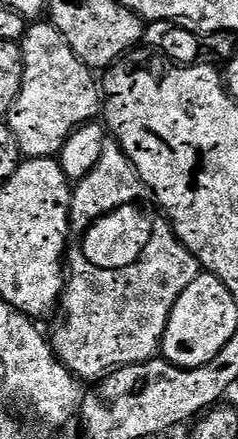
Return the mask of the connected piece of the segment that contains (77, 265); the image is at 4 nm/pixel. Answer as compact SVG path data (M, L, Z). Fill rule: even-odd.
M106 139L103 146L102 157L99 158L92 170L82 179L76 181L73 188L73 201L69 207L69 247L67 249L67 283L63 293L63 308L65 304L65 317L61 320L61 325L54 330L53 336L51 332L51 343L53 345L53 353L57 355L58 360L65 365L68 372L72 372L74 376L81 382L96 382L102 376L119 368L126 368L132 364L148 364L161 351L161 339L167 330L167 322L171 318L171 310L175 306L175 302L179 302L179 294L183 294L183 290L187 290L187 286L191 286L191 282L195 282L195 278L201 275L203 269L197 263L196 258L191 254L191 250L187 250L183 246L183 242L179 242L179 238L173 233L173 226L168 219L159 211L158 205L153 202L145 204L145 199L150 199L151 193L146 188L145 183L141 181L141 176L137 172L137 168L127 158L127 154L117 145L116 140Z

